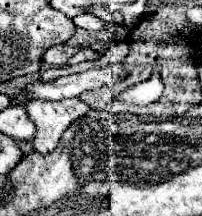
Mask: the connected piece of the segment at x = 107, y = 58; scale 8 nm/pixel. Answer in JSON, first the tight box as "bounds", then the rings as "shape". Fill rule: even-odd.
{"bounds":[87,41,129,69],"shape":[[[127,41],[120,43],[112,43],[109,48],[103,53],[100,59],[95,61],[87,61],[88,69],[94,67],[104,67],[110,63],[122,62],[129,53],[129,45]]]}

